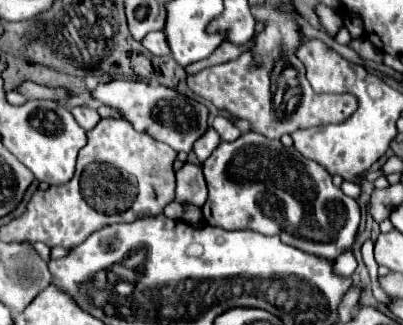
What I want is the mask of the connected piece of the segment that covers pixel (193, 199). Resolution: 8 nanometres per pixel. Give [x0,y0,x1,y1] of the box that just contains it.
[176,163,208,207]

